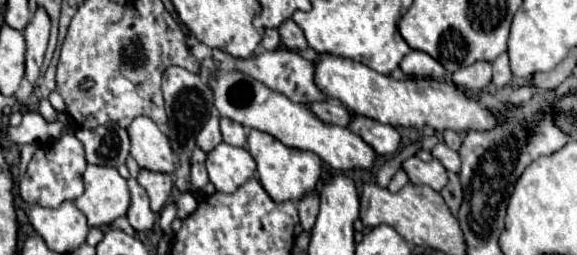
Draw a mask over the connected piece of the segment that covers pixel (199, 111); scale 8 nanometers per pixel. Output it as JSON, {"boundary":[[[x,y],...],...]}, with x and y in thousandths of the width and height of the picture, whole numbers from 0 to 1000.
{"boundary":[[[295,259],[288,267],[284,298],[281,298],[281,361],[284,361],[284,408],[288,408],[288,447],[291,447],[291,494],[295,494],[295,565],[305,612],[305,737],[312,753],[329,753],[326,729],[326,667],[329,667],[329,612],[333,588],[340,580],[340,525],[347,518],[347,494],[354,494],[354,478],[360,478],[364,463],[364,431],[371,408],[367,384],[367,353],[360,345],[360,329],[354,329],[347,314],[343,290],[315,267],[315,259]]]}

